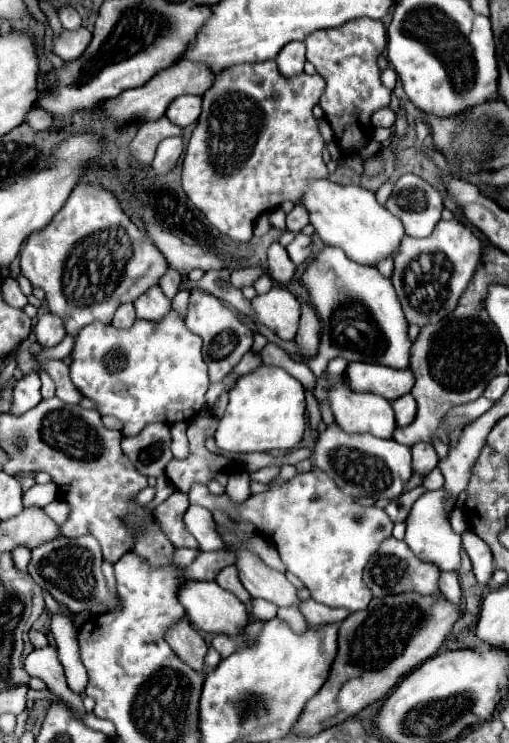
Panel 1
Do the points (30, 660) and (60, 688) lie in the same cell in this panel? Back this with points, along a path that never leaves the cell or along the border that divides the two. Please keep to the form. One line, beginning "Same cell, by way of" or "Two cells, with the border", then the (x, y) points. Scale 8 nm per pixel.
Same cell, by way of (45, 673)

